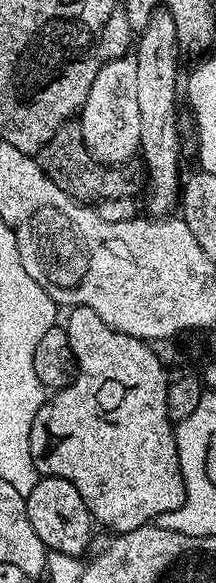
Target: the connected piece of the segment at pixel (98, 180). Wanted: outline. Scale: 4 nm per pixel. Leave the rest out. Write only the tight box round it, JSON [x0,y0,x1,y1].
[37,123,145,203]

